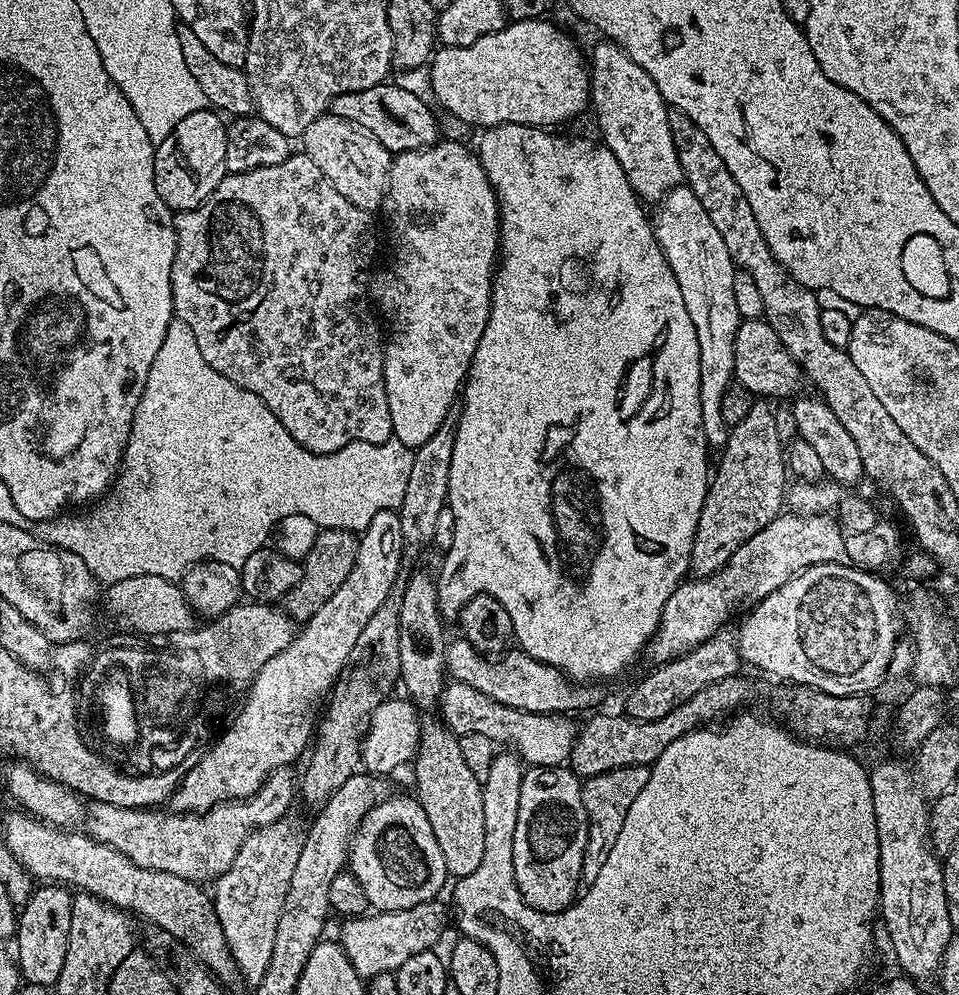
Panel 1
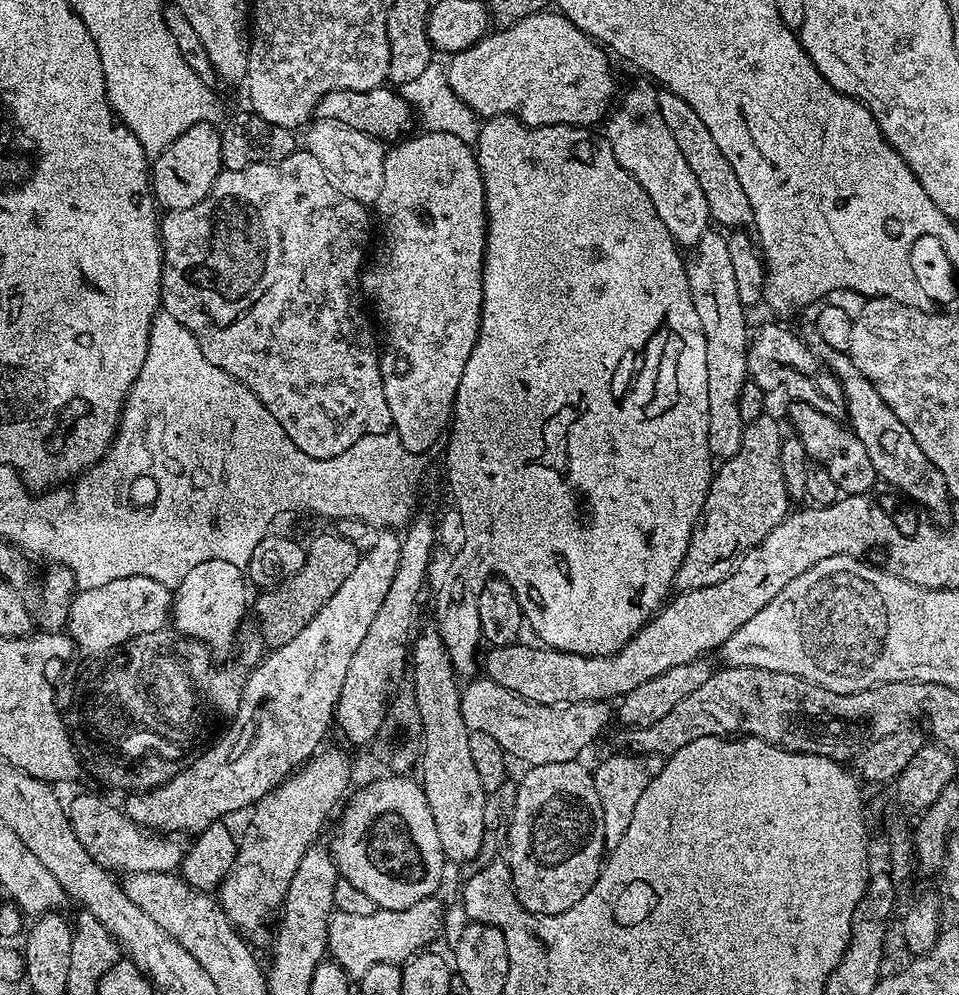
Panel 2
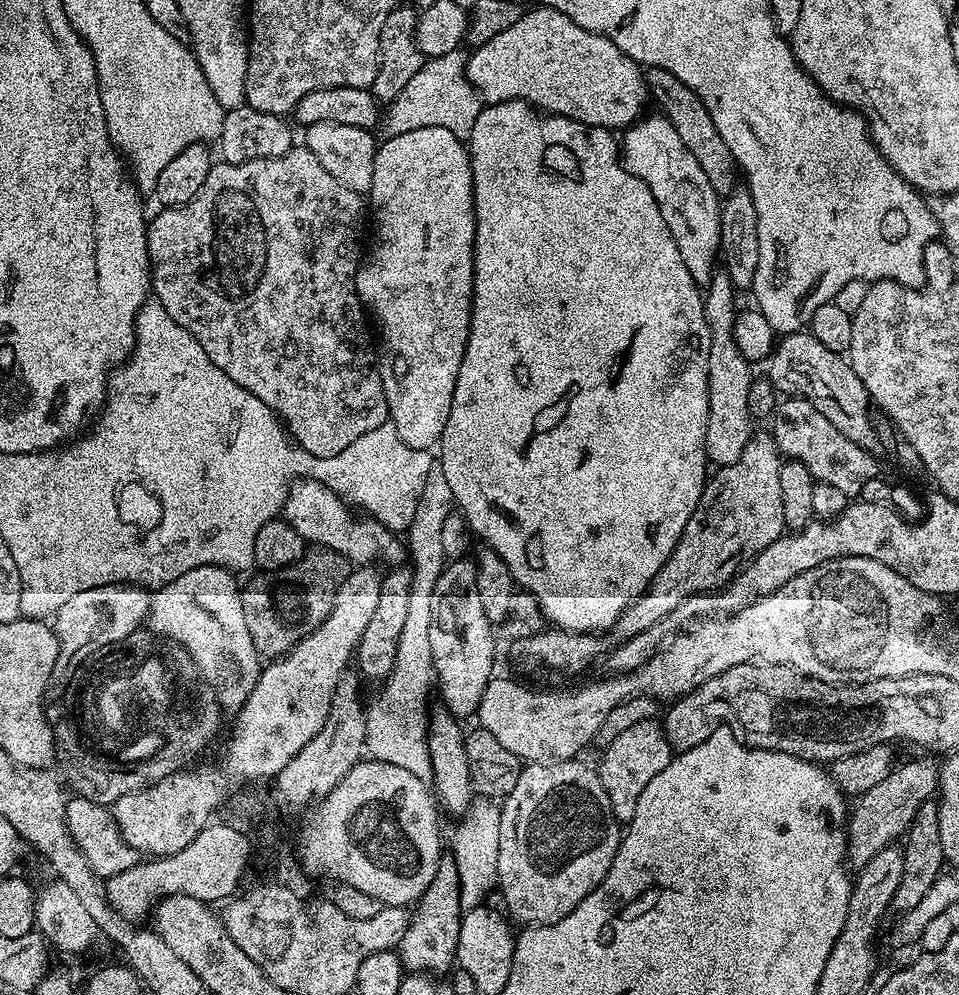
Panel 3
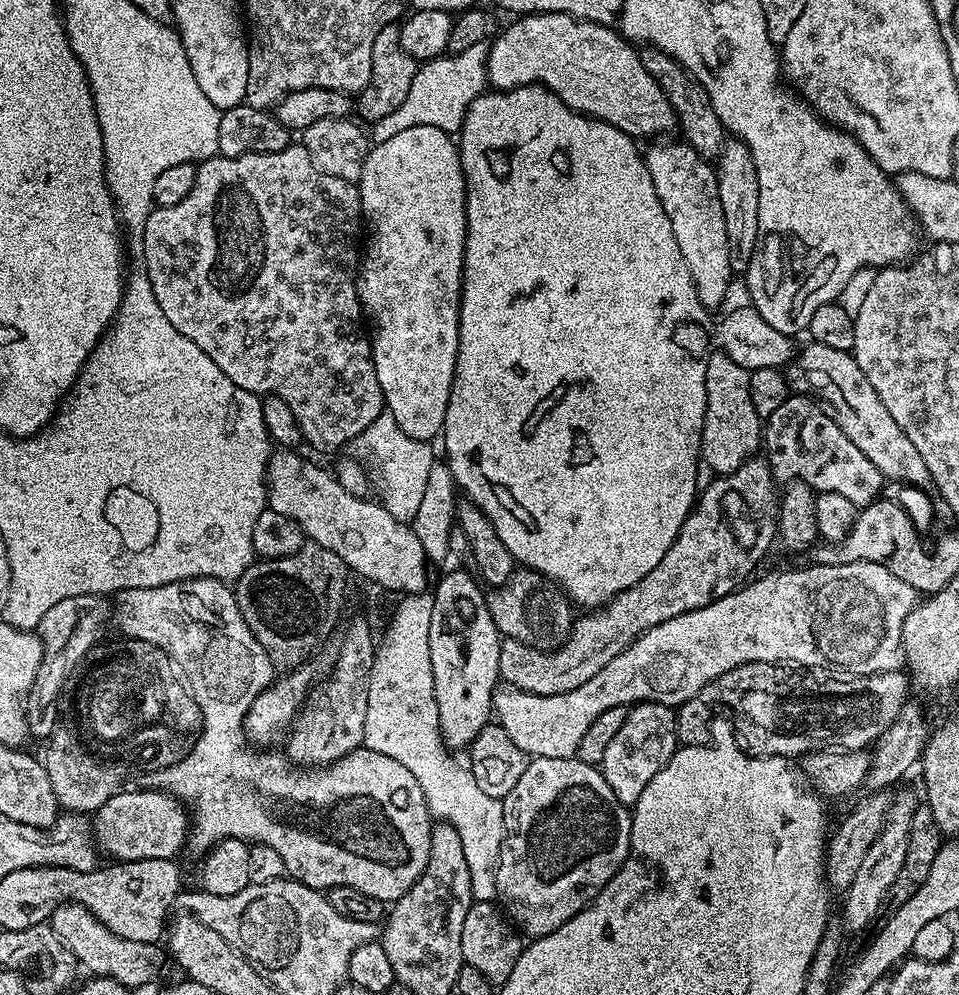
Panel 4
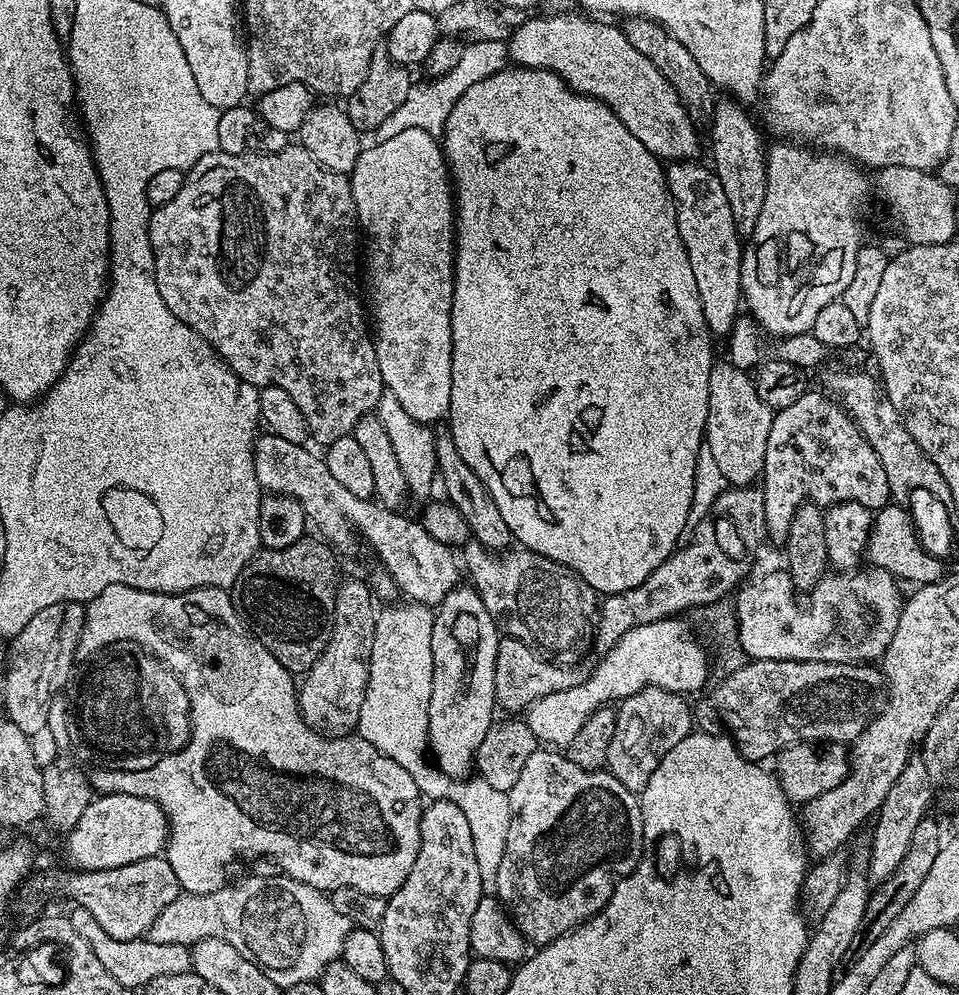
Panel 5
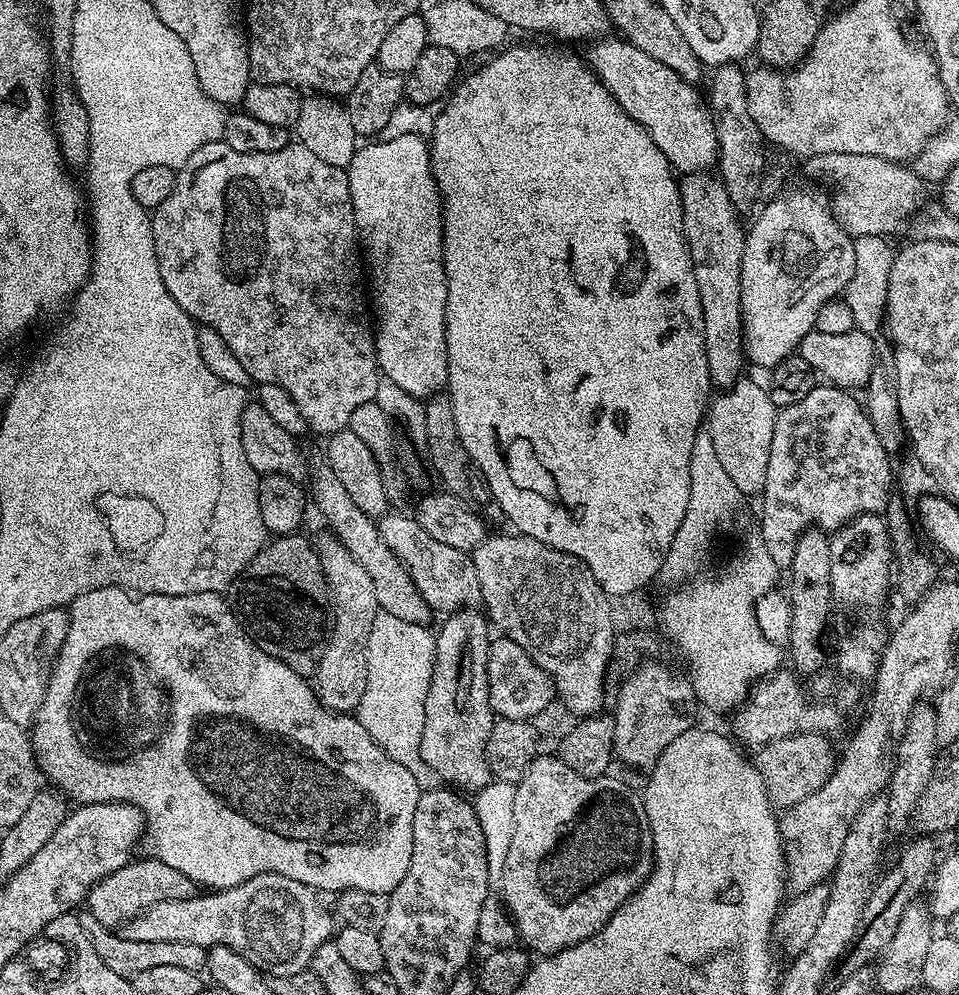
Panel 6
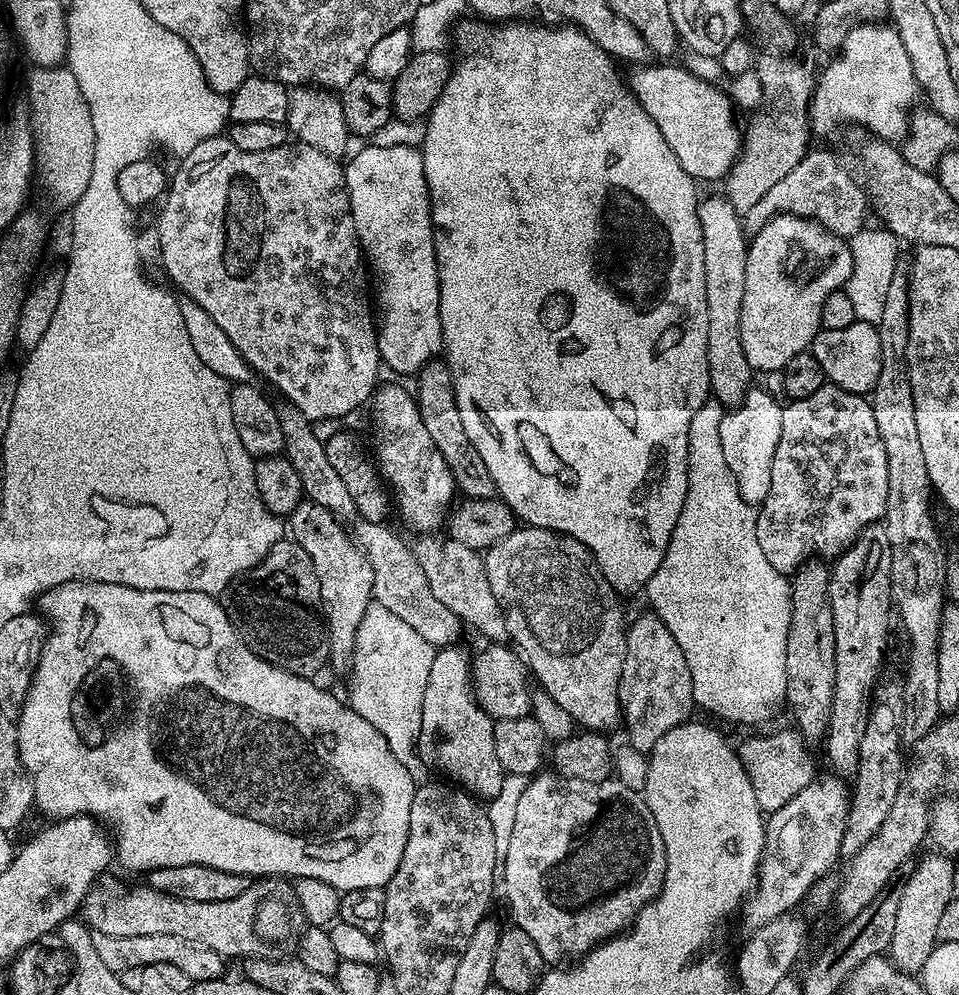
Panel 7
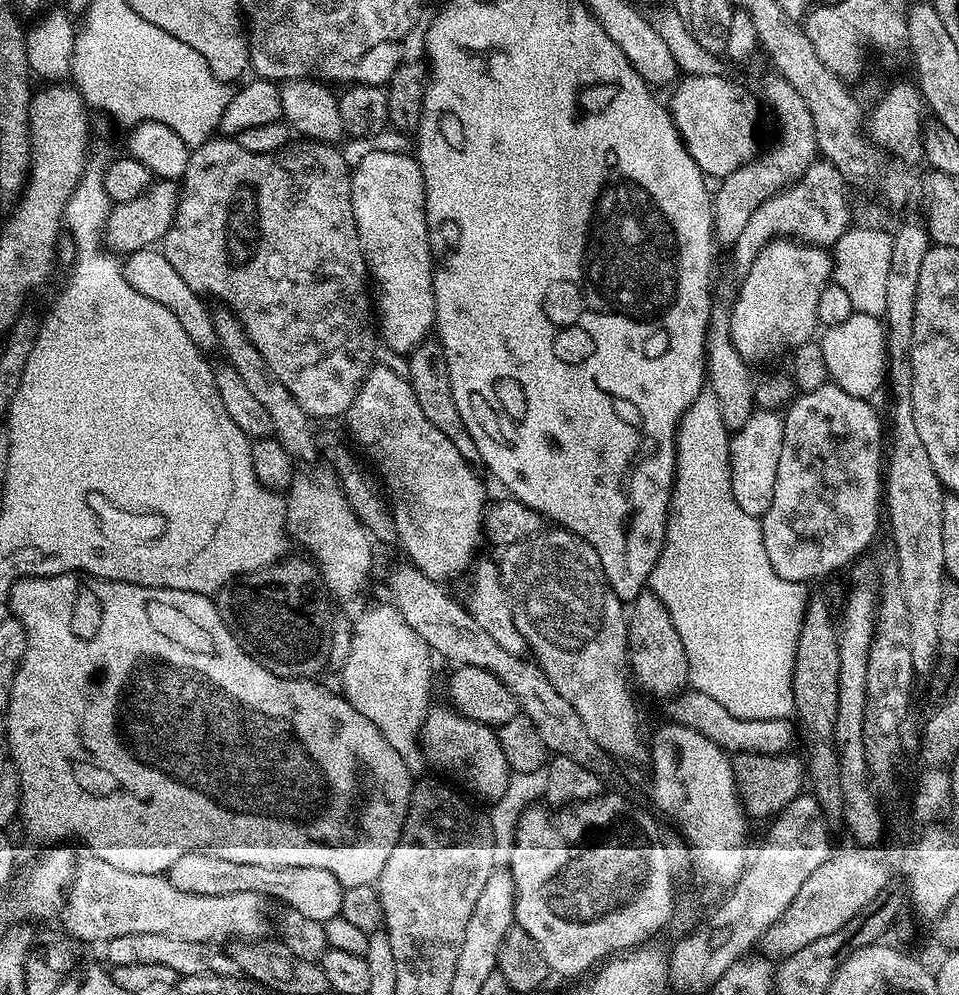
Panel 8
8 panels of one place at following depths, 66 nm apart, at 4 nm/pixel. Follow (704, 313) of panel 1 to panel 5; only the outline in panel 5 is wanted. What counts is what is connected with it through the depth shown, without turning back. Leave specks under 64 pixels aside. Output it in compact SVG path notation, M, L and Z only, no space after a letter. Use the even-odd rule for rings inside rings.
M729 362L713 363L710 374L710 398L708 399L708 417L706 418L706 426L704 427L704 438L706 447L710 450L710 454L714 454L714 462L718 462L718 466L722 469L722 478L726 478L729 485L732 486L752 486L761 479L764 470L764 459L766 458L766 438L770 438L770 426L772 425L772 418L774 415L773 409L766 406L766 402L762 402L762 398L758 398L756 393L756 386L753 377L747 371L739 369L737 366Z

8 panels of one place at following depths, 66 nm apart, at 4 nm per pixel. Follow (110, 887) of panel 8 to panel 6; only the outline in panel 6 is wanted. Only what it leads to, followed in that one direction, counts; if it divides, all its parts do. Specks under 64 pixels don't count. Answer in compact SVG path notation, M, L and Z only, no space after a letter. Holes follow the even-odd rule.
M263 872L233 888L197 894L184 901L158 902L130 924L130 935L142 942L190 942L202 949L216 944L242 954L269 977L305 971L318 946L334 936L334 916L316 901L317 893L294 878Z

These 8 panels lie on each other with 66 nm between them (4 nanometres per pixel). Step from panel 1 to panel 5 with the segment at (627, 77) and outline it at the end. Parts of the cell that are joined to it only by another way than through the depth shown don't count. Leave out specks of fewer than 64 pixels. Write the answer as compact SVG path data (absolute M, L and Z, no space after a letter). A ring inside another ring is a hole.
M681 160L667 165L668 192L672 196L678 234L682 238L686 258L690 258L690 270L694 270L698 298L702 298L702 314L706 318L706 326L713 337L724 338L742 312L742 235L735 226L725 191L715 172L707 163L696 163L700 162Z

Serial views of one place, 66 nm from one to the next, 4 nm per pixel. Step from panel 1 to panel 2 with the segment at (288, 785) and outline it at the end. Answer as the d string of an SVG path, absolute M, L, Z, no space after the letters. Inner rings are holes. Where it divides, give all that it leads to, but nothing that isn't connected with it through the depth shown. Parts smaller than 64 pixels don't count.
M72 796L66 804L68 820L72 823L78 842L104 869L113 873L124 872L171 872L175 873L181 867L181 860L186 851L185 845L180 845L175 835L153 834L140 825L135 824L127 811L115 808L111 799L102 797Z

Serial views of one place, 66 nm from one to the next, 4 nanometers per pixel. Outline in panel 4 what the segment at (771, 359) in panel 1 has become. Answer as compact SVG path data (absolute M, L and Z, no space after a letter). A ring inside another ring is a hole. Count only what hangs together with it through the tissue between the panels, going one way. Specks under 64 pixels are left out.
M808 342L804 349L802 347L795 353L794 367L796 372L804 379L804 384L809 388L807 391L821 405L826 406L836 425L878 466L885 481L897 480L897 485L915 484L917 486L928 486L932 484L932 475L922 462L922 454L918 454L918 446L906 438L902 426L890 418L890 410L882 404L882 398L878 398L878 390L870 386L866 374L862 374L862 366L858 366L856 357L851 352L834 350L830 346L822 346L815 342Z

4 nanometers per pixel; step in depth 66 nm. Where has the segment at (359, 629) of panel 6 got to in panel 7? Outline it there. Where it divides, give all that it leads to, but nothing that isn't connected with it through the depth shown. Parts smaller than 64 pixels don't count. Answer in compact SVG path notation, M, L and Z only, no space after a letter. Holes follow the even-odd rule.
M301 502L291 516L287 517L286 524L290 529L291 539L296 540L298 546L306 550L306 554L310 554L310 562L314 562L314 574L318 574L324 619L328 621L330 668L347 673L352 666L354 638L358 634L362 614L366 614L368 605L374 600L374 570L370 570L366 554L356 545L351 532L330 510L311 502Z

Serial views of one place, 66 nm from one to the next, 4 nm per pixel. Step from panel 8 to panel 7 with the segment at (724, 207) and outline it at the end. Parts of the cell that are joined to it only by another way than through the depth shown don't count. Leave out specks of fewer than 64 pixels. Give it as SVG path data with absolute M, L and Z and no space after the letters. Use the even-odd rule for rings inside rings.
M776 50L767 51L761 56L759 53L754 60L756 79L760 81L762 110L753 115L757 116L749 122L748 129L743 129L742 151L726 177L726 199L741 214L748 212L770 186L786 178L810 150L808 106L814 87L813 73L808 73L792 56L782 56L786 54Z

